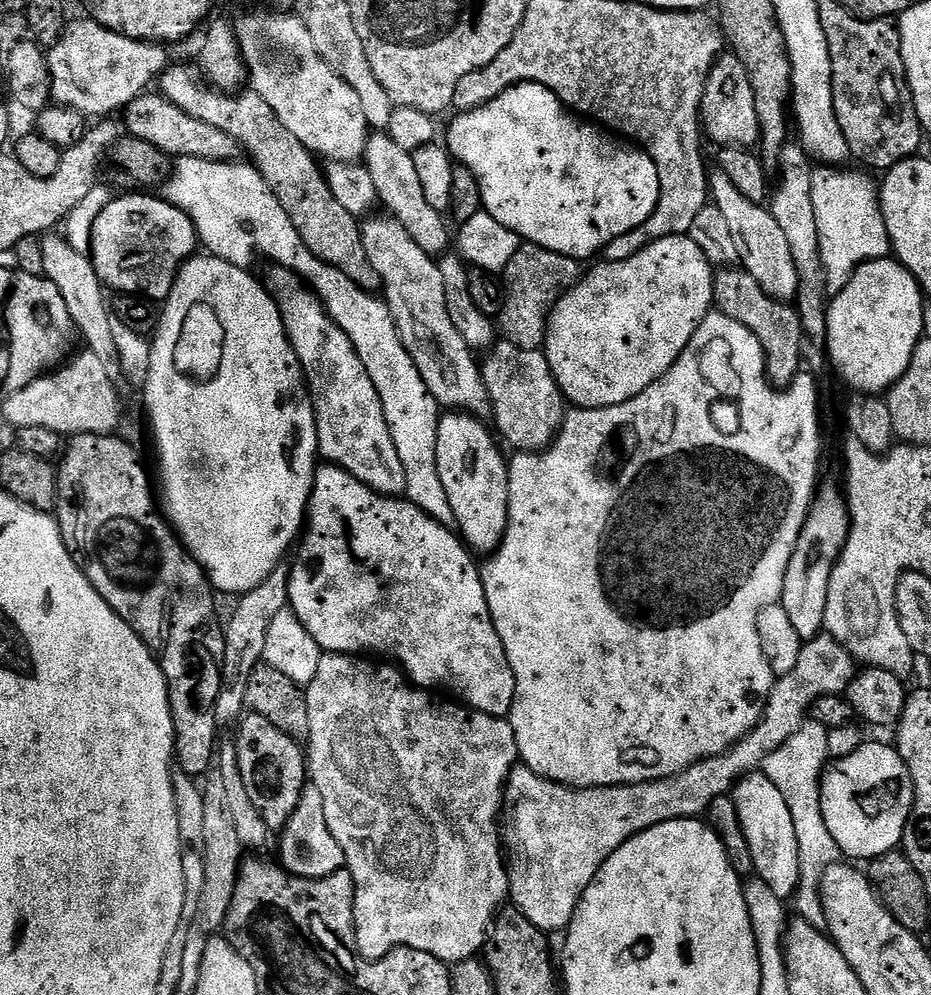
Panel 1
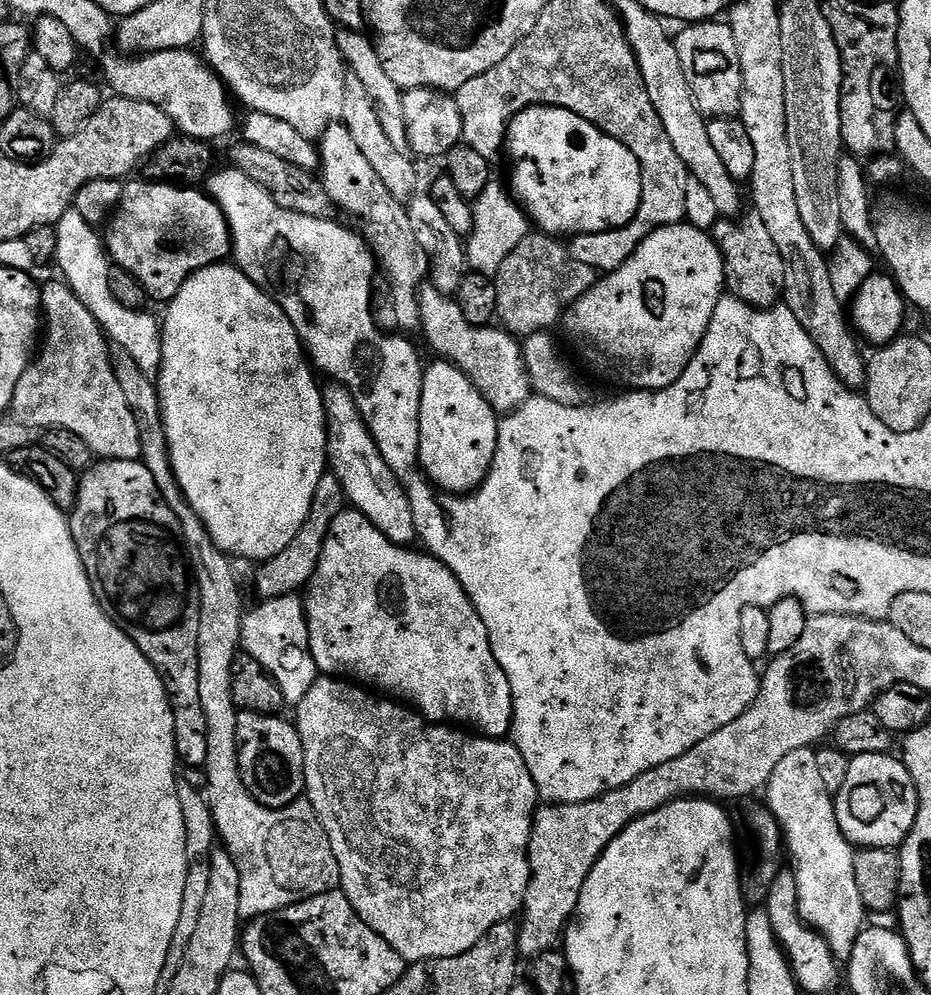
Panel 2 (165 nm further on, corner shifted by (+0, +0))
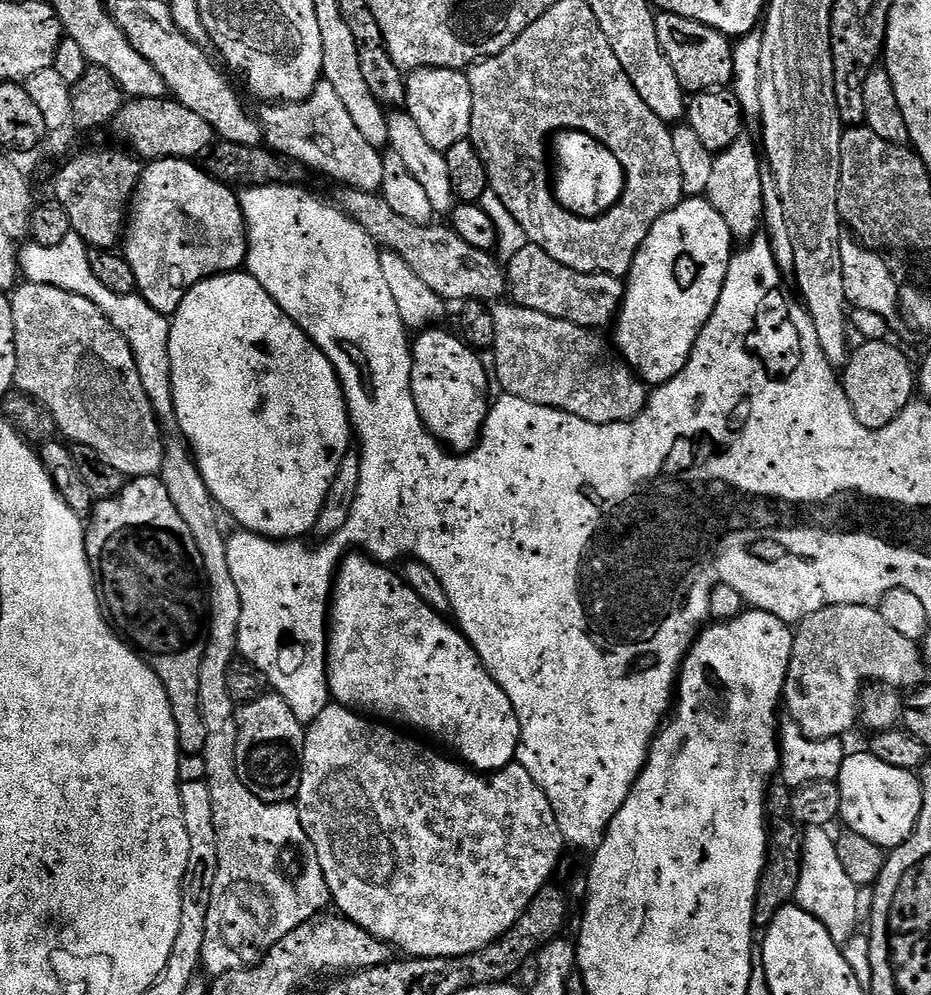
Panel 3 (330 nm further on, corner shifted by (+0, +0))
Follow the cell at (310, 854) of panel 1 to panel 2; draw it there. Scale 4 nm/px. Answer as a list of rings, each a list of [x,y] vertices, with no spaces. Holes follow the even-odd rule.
[[[117,351],[113,355],[112,365],[114,366],[114,374],[118,378],[118,386],[122,386],[122,395],[126,397],[126,402],[134,414],[134,422],[138,422],[138,438],[142,442],[140,460],[146,466],[146,470],[150,470],[154,482],[158,482],[158,490],[162,494],[166,506],[170,506],[170,510],[174,510],[174,518],[178,518],[178,522],[182,526],[184,549],[188,551],[190,572],[196,581],[196,589],[200,595],[198,681],[202,708],[206,714],[206,722],[209,723],[209,756],[202,767],[205,773],[208,772],[206,799],[216,823],[219,839],[221,841],[224,839],[223,847],[234,858],[234,862],[238,866],[238,878],[242,886],[242,894],[238,898],[241,921],[251,922],[260,916],[269,916],[271,912],[277,912],[303,900],[314,898],[323,892],[333,891],[340,882],[338,858],[334,858],[330,838],[307,799],[301,798],[288,808],[267,808],[252,797],[250,790],[244,784],[244,779],[240,773],[240,743],[236,737],[240,712],[236,707],[232,693],[232,667],[234,666],[234,658],[242,648],[240,635],[244,625],[246,605],[244,605],[244,596],[240,593],[240,584],[236,581],[236,572],[232,569],[233,561],[227,552],[223,552],[216,545],[214,538],[210,538],[210,530],[206,530],[202,518],[198,518],[194,506],[190,506],[190,502],[180,488],[178,478],[174,474],[170,450],[166,442],[166,430],[160,409],[160,393],[157,381],[153,377],[142,374],[141,368],[134,363],[134,358],[130,358],[130,354],[125,352]]]

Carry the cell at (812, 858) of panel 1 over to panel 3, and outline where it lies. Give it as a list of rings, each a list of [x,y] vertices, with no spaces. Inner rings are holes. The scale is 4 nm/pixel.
[[[827,827],[808,828],[803,833],[804,858],[800,861],[800,881],[794,900],[798,907],[806,910],[806,914],[814,914],[814,918],[818,918],[818,922],[822,922],[822,926],[826,926],[830,938],[834,938],[836,944],[843,946],[858,932],[856,923],[860,920],[861,889],[854,882],[850,882],[850,877],[847,876],[846,869],[843,868],[842,861],[838,858],[833,833],[830,834],[828,831]]]

